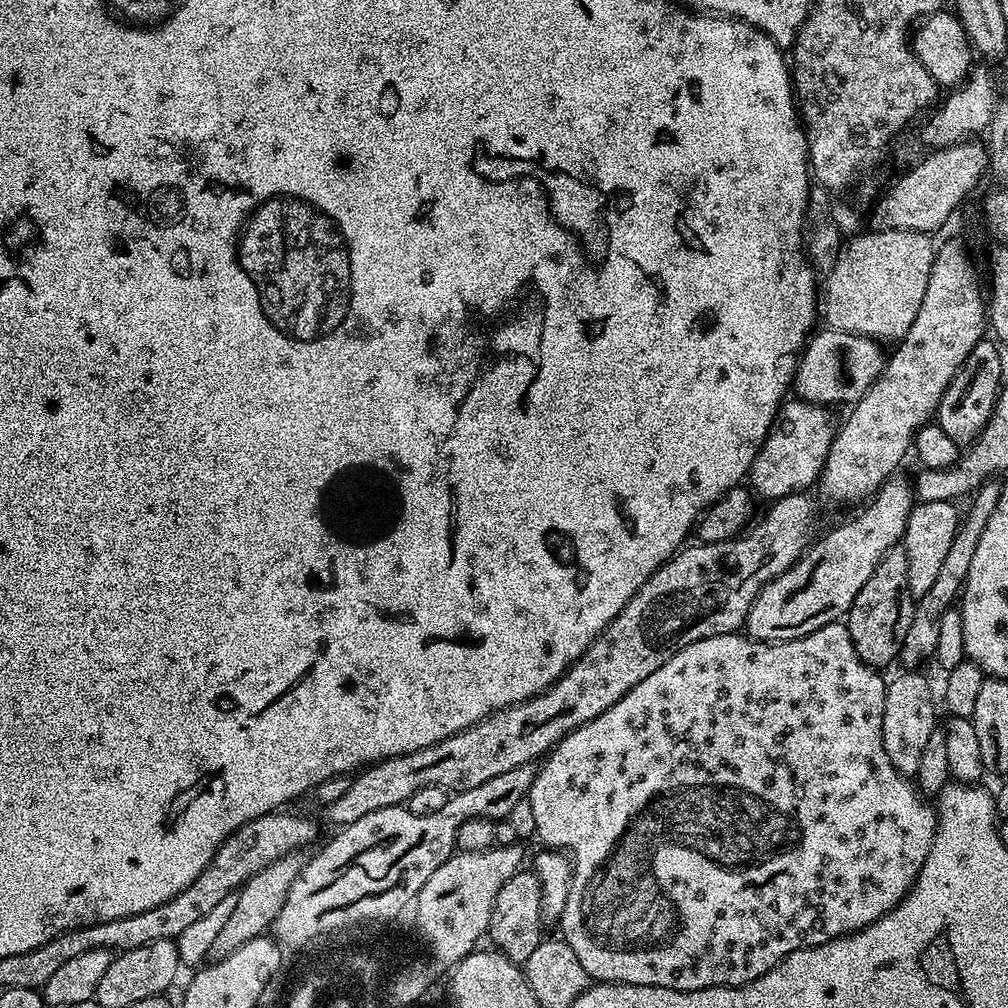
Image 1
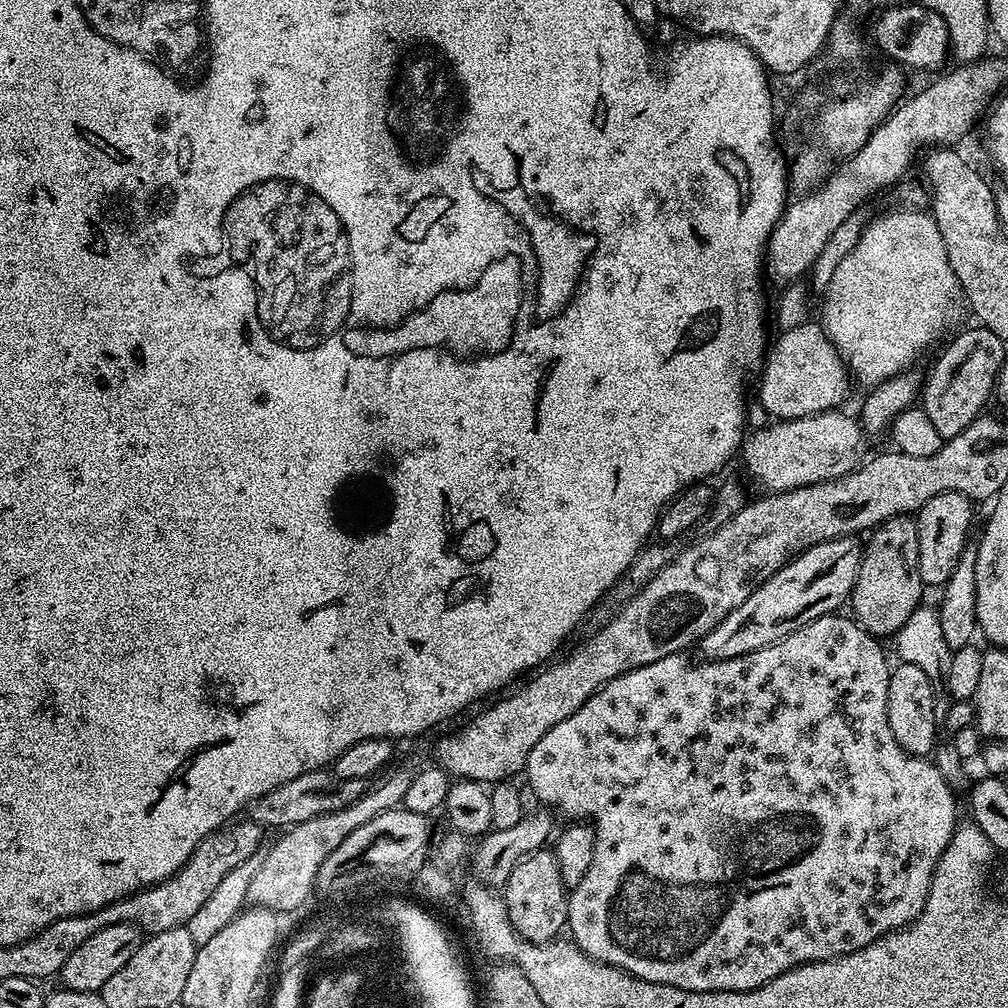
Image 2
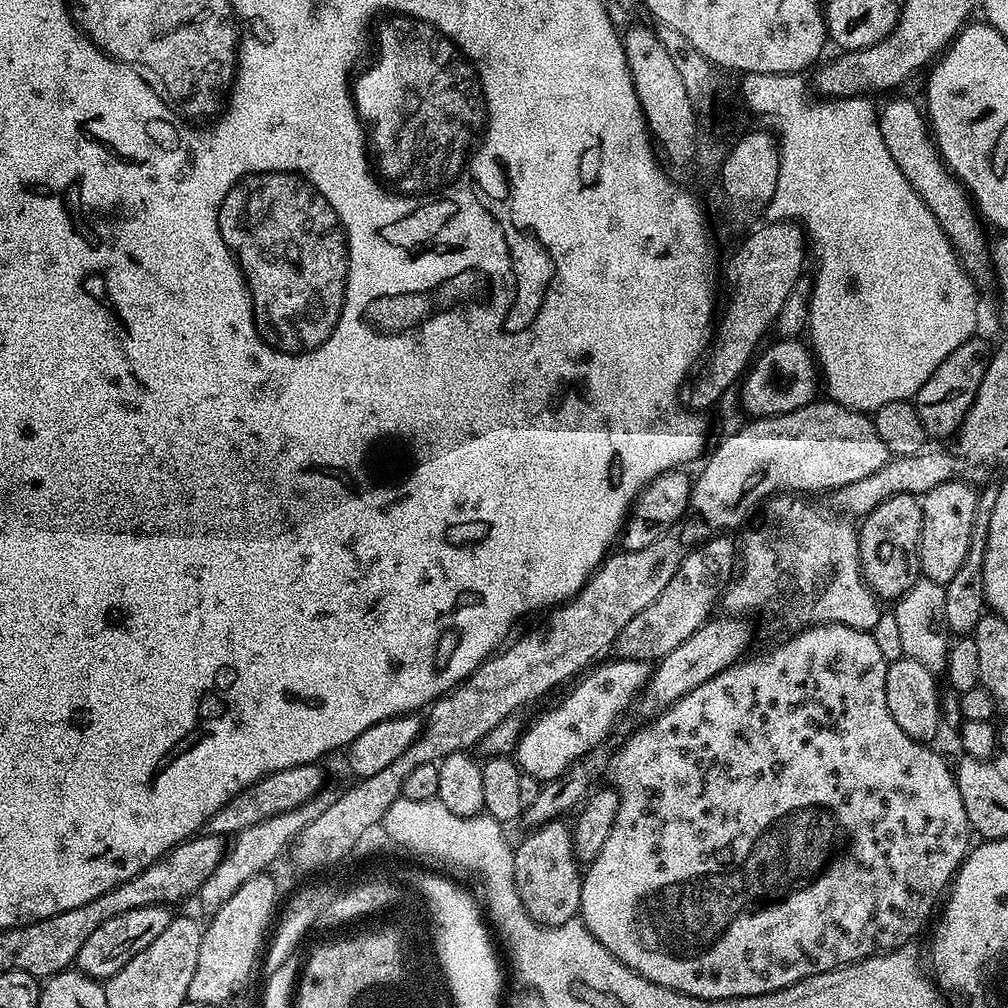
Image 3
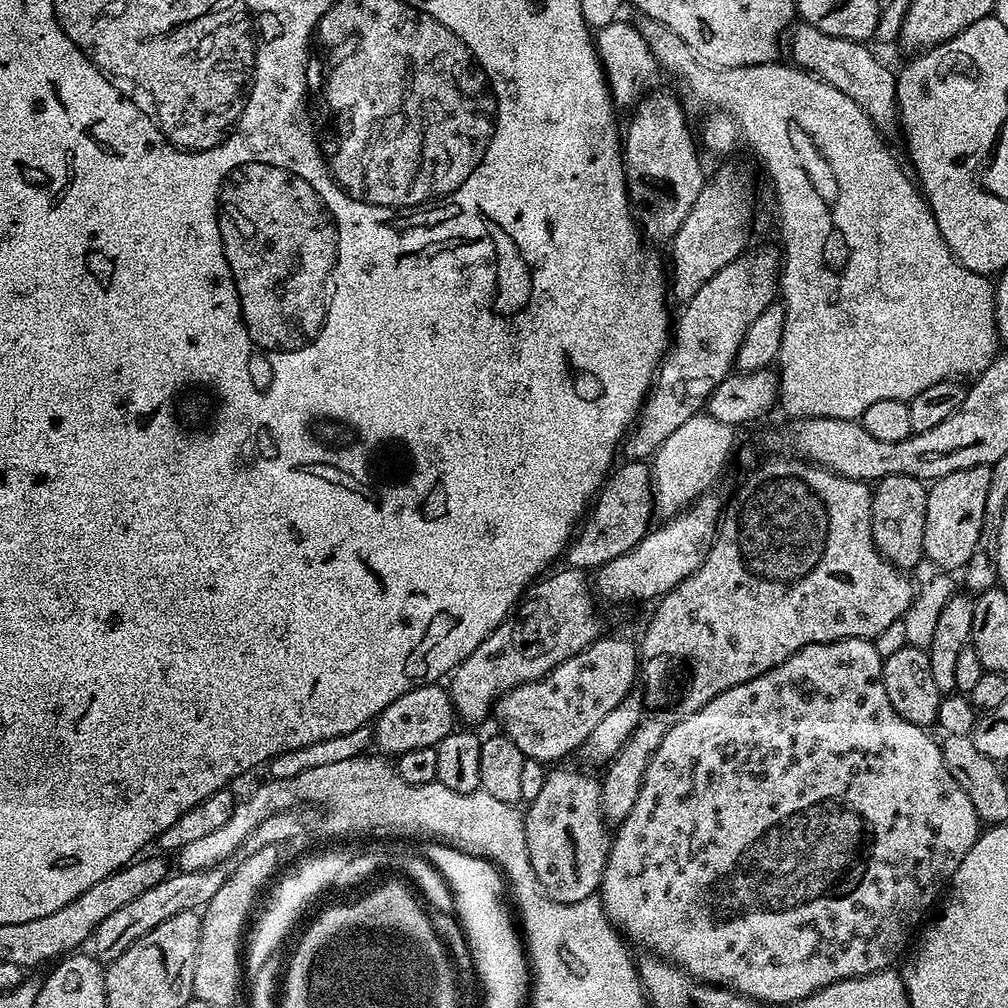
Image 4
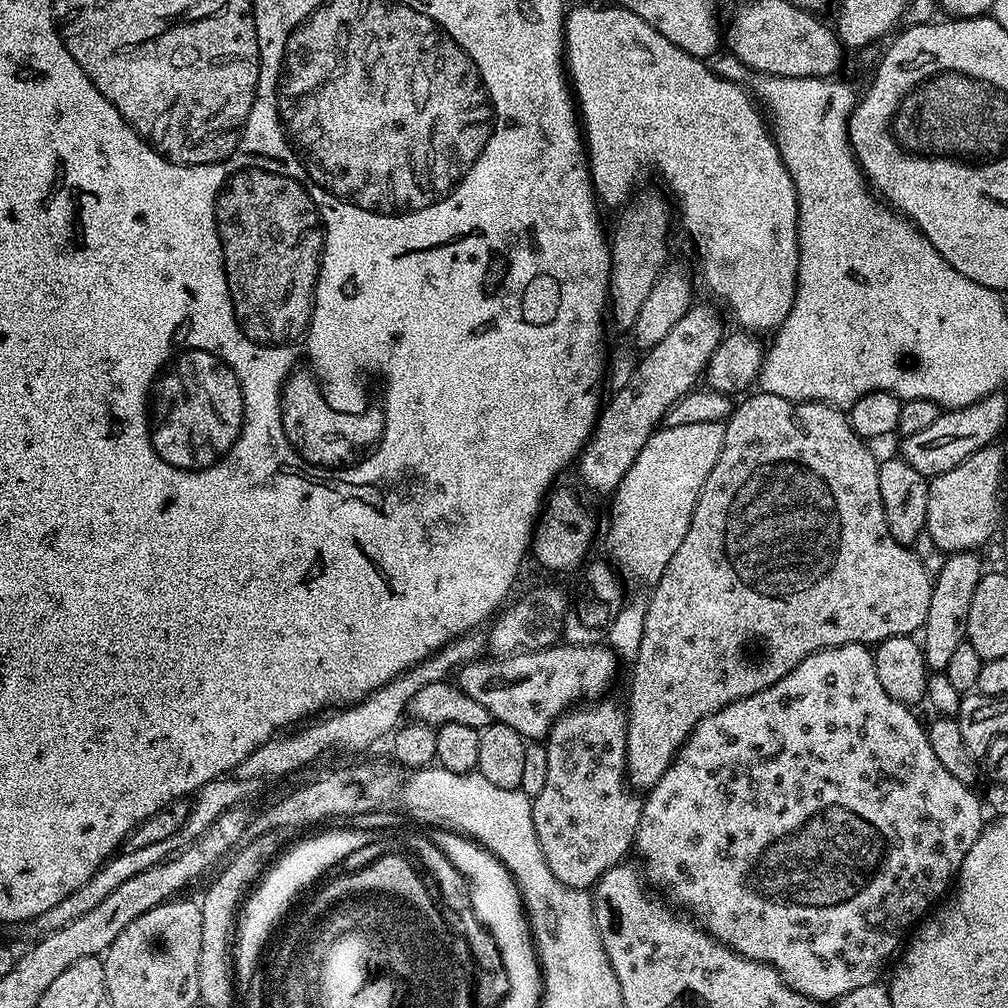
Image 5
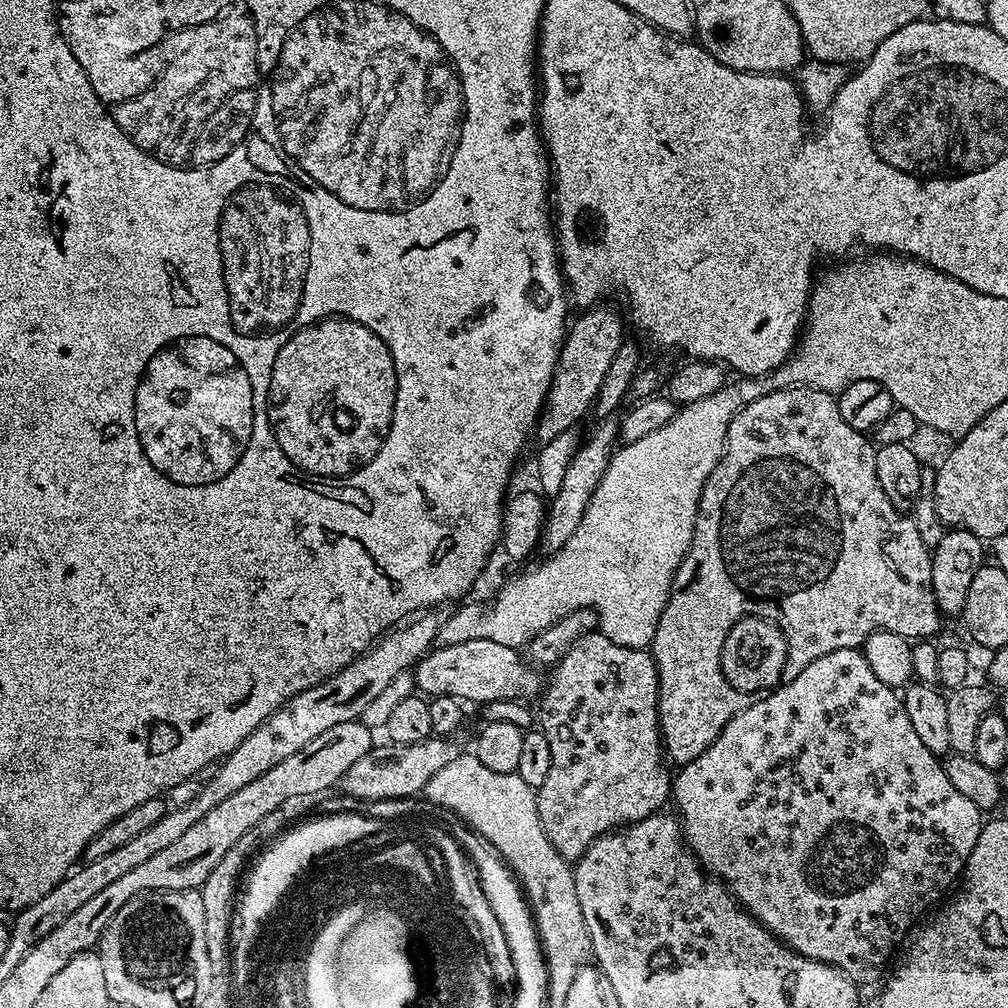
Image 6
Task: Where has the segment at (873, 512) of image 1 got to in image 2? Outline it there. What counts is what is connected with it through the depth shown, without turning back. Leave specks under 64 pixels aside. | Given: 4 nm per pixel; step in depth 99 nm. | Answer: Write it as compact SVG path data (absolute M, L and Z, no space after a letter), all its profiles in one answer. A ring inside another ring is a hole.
M839 536L833 540L823 540L817 544L811 544L803 552L792 557L788 563L783 564L772 577L761 582L756 589L742 602L742 606L734 606L714 630L710 630L698 642L701 657L704 660L725 660L742 654L750 654L754 650L766 647L767 644L777 644L779 640L785 640L794 630L814 622L814 618L830 616L841 611L846 601L852 595L852 587L858 578L858 566L862 544L856 536Z

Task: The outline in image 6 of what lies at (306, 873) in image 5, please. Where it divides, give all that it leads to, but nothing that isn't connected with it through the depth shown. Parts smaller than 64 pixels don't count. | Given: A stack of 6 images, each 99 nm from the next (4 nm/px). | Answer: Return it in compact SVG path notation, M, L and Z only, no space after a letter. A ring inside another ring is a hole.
M332 814L322 818L307 819L290 828L275 841L263 849L253 868L247 875L237 907L242 910L242 921L238 920L229 928L229 949L232 963L238 972L246 974L246 954L249 954L250 942L256 934L256 922L266 916L266 912L274 906L280 892L288 894L292 884L316 858L334 850L354 844L368 836L374 836L386 828L385 821L374 819L370 814Z

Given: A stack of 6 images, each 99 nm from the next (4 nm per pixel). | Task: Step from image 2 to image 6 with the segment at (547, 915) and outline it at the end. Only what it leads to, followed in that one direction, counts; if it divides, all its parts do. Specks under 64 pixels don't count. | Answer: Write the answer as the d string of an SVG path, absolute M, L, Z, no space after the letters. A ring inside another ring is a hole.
M599 630L586 634L565 650L564 655L556 661L551 669L552 677L547 677L546 687L539 697L540 712L538 720L542 723L542 731L546 734L546 742L550 742L550 774L546 774L546 782L535 789L538 818L542 822L542 830L546 830L546 838L550 838L550 846L558 850L563 860L575 862L600 836L618 828L626 828L629 824L638 822L647 816L653 816L669 803L672 794L673 773L668 773L662 737L660 734L660 715L656 710L656 698L660 695L660 679L656 673L656 663L652 660L651 651L642 648L627 648L618 646L618 642L610 642Z

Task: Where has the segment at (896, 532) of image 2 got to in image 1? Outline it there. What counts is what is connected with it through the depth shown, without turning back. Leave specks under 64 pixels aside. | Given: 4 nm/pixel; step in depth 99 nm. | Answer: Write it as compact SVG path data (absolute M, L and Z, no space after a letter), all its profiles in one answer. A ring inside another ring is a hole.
M903 543L886 550L886 554L882 554L882 562L878 562L874 574L870 574L870 579L866 581L866 586L858 590L858 598L854 598L846 617L854 650L858 650L862 662L877 670L884 670L891 660L895 661L899 657L903 639L914 618L914 597L908 588L909 570L910 562L906 558Z

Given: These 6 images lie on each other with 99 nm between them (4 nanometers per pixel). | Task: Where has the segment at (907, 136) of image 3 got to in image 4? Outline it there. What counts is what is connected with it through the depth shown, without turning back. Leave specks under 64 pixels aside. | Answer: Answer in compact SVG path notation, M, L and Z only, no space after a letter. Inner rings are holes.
M797 23L791 29L792 57L795 67L812 73L824 80L834 90L842 90L846 98L850 98L870 118L877 132L889 134L898 128L898 113L896 110L896 78L897 73L891 72L874 53L868 49L867 43L846 38L834 38L830 34L822 34L813 24Z

